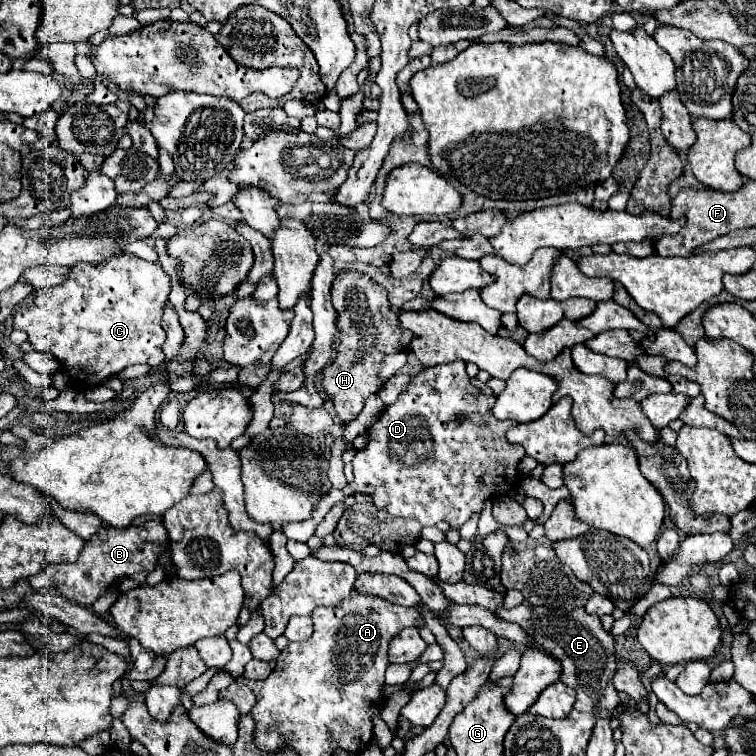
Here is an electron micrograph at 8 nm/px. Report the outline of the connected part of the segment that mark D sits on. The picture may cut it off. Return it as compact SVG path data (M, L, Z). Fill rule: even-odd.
M450 363L446 367L430 367L430 371L420 371L410 379L408 389L398 397L398 401L388 405L368 429L368 445L356 451L352 459L354 481L342 491L346 497L356 493L370 495L374 505L388 511L392 517L416 519L420 525L436 525L438 521L446 521L450 527L462 527L474 511L484 507L484 499L498 491L516 491L518 487L516 467L526 451L522 451L520 445L506 441L506 431L516 423L494 419L494 403L494 395L484 395L472 387L466 373L466 363ZM478 481L484 481L484 489L478 487Z

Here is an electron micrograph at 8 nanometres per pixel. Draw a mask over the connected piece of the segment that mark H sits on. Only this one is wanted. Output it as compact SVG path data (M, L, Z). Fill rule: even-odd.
M348 269L336 275L332 283L332 305L338 313L338 329L340 329L340 343L336 347L336 355L332 357L330 365L320 371L318 385L334 403L338 417L344 423L356 419L362 411L366 399L382 389L380 381L380 363L386 355L408 351L412 335L410 331L398 327L398 317L390 309L386 289L378 285L370 275L360 271Z

